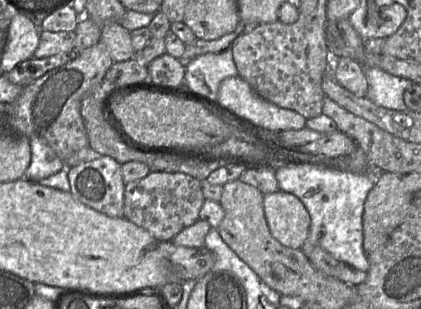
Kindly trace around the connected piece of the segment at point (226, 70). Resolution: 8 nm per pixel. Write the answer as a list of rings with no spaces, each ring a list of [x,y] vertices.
[[[231,49],[208,53],[185,64],[184,85],[211,98],[217,98],[221,82],[238,76]]]

